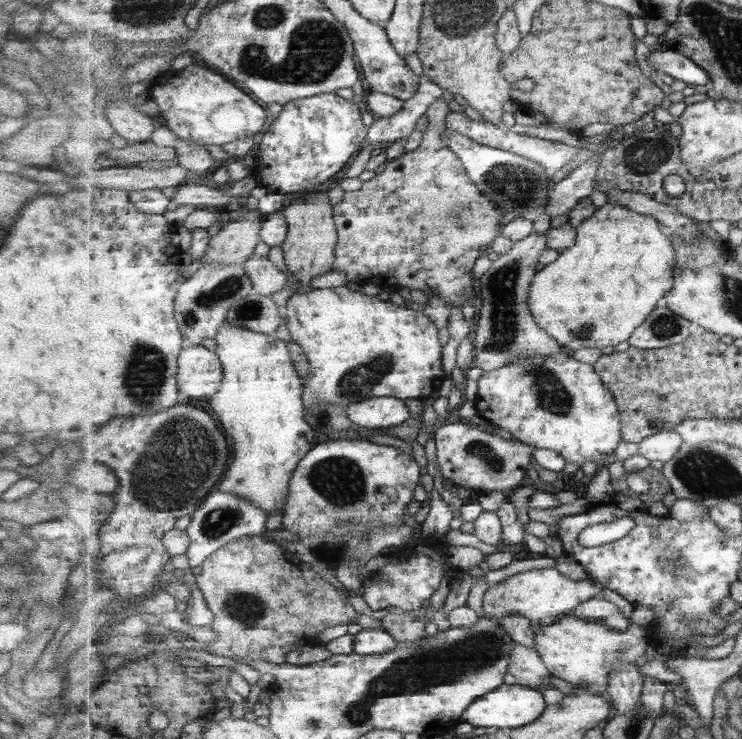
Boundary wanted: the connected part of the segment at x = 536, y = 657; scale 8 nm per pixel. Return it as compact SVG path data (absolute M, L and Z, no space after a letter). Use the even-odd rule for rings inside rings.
M513 643L513 656L509 663L508 672L517 679L518 685L527 686L531 689L537 689L541 685L548 685L553 688L553 685L549 683L551 670L547 664L545 664L541 655L535 649L531 649L521 643Z

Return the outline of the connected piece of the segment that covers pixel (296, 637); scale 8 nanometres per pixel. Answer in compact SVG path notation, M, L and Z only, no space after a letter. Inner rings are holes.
M247 535L225 544L209 556L201 567L201 573L196 576L197 584L215 614L215 621L210 628L217 633L217 638L205 643L203 649L217 656L283 664L287 662L287 654L291 650L319 644L319 632L337 624L356 622L360 615L339 588L325 582L321 574L308 563L302 562L295 554L275 544L275 541L269 542L263 535Z

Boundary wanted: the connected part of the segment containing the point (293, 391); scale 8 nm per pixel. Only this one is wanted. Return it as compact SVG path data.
M225 321L214 340L224 367L224 382L209 404L232 446L228 469L216 489L257 503L269 516L278 506L284 510L297 465L320 440L305 418L302 379L291 360L288 343L275 335Z

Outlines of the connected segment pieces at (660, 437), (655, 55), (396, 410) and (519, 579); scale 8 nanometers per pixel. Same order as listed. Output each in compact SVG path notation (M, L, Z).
M676 430L663 431L641 441L639 443L639 454L650 461L660 460L662 463L666 463L679 453L683 443L685 443L683 436Z
M667 48L662 51L650 50L647 58L649 58L651 68L660 76L668 74L673 79L681 80L686 84L711 87L710 83L713 82L713 79L709 75L709 71L685 54Z
M373 397L347 406L347 416L365 428L389 428L409 420L409 406L395 397Z
M556 567L531 569L508 577L487 590L483 608L486 618L497 620L509 616L509 613L519 613L529 620L537 621L547 616L571 616L577 606L591 598L601 596L602 587L605 586L589 577L581 581L571 580L565 574L561 574Z

